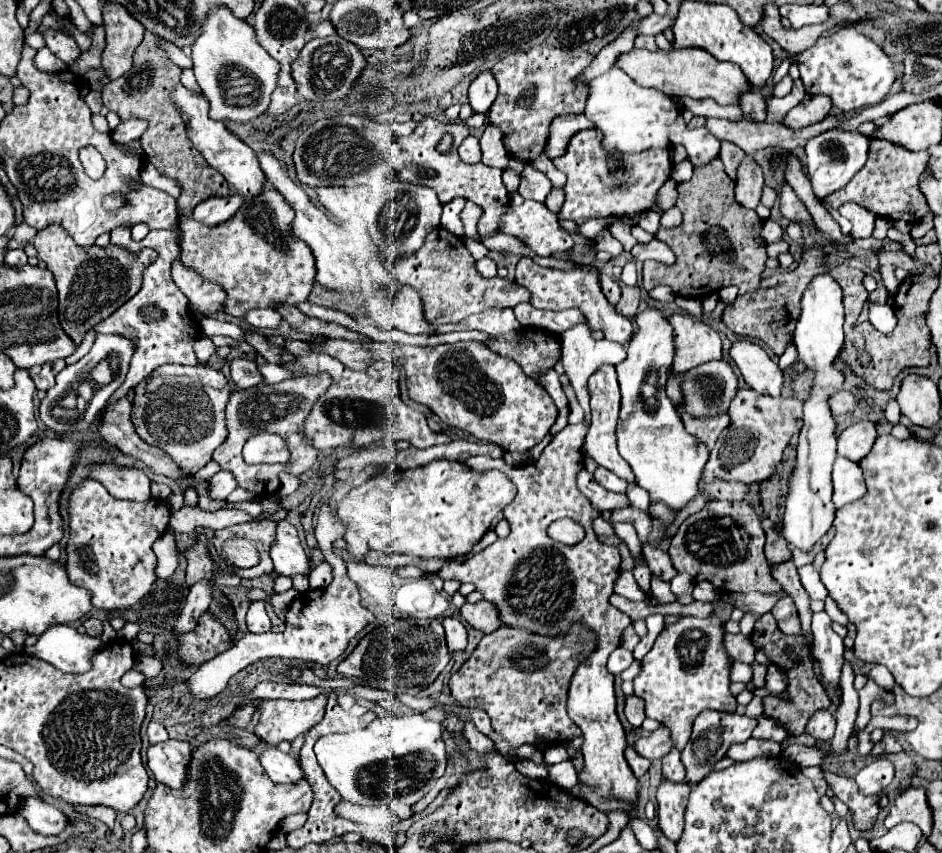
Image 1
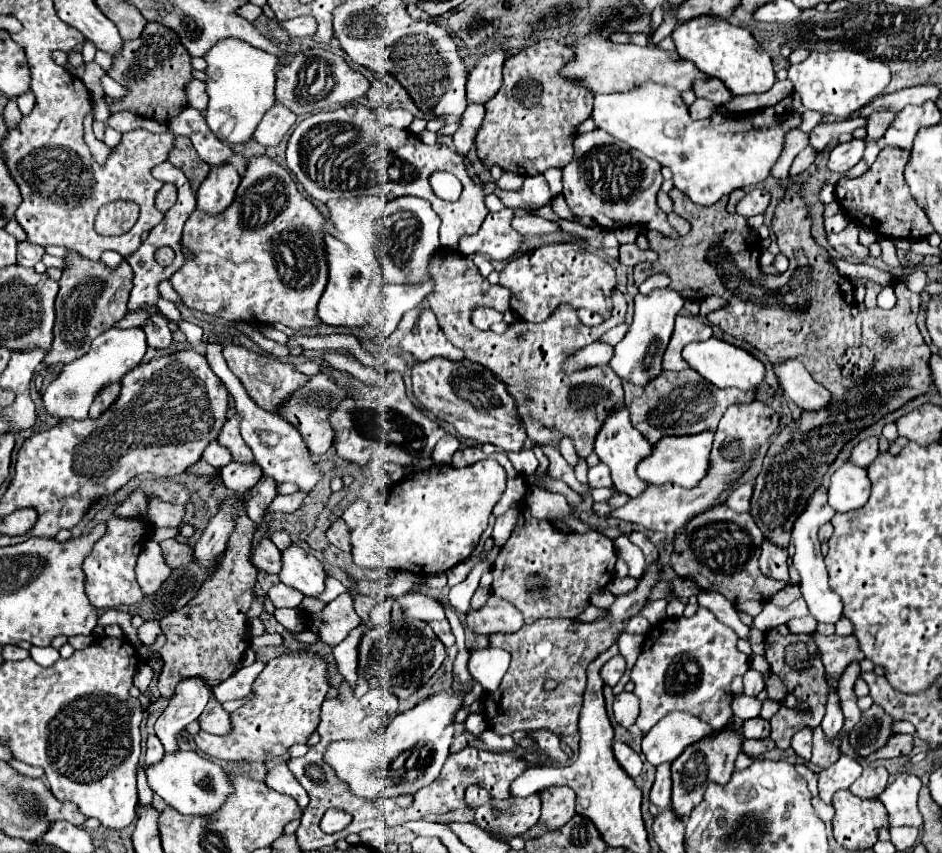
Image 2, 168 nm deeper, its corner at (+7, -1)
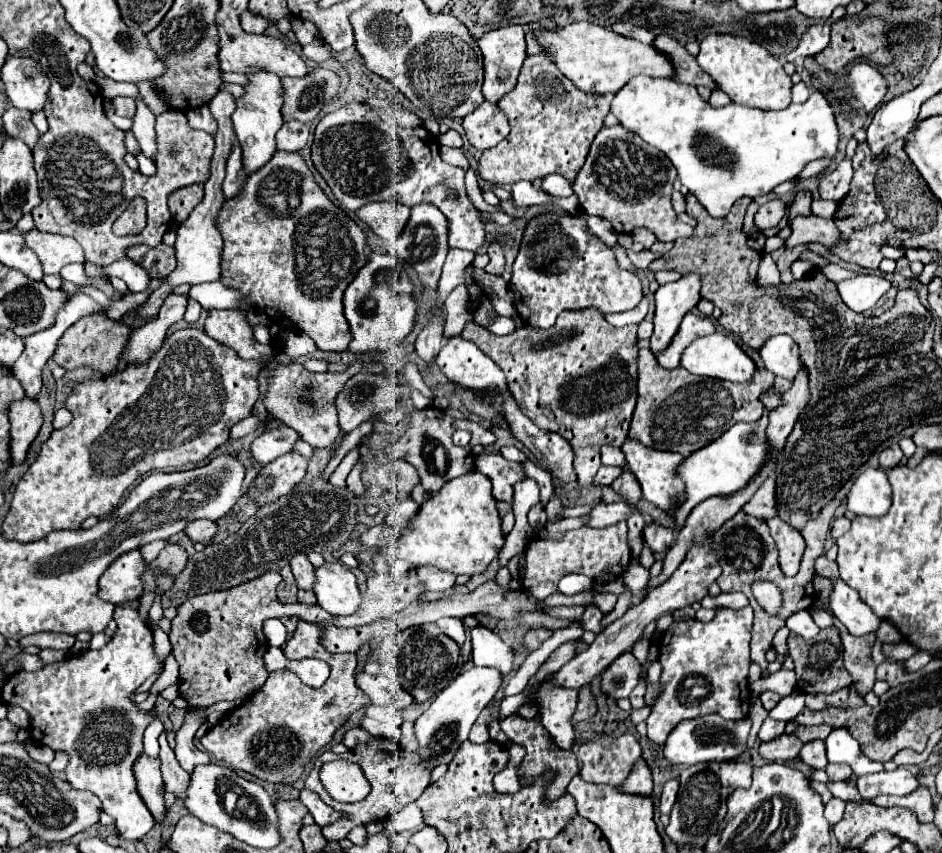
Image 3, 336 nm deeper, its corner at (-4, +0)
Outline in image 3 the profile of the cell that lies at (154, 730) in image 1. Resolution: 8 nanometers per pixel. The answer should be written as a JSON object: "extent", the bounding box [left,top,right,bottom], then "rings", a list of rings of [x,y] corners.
{"extent":[158,732,190,800],"rings":[[[162,732],[158,736],[158,742],[160,742],[160,760],[162,760],[160,770],[162,770],[162,776],[164,776],[164,790],[174,794],[180,800],[186,800],[186,788],[190,784],[190,774],[180,768],[172,748],[168,746],[166,732]]]}

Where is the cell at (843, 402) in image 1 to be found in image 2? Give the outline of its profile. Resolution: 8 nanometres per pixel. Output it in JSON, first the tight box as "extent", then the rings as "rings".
{"extent":[773,361,831,411],"rings":[[[785,361],[773,365],[777,381],[783,385],[783,391],[805,411],[821,411],[831,403],[831,393],[819,385],[809,371],[799,361]]]}

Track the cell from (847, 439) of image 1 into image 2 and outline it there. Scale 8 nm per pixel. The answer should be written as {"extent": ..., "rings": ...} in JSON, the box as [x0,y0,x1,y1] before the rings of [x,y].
{"extent":[849,437,879,467],"rings":[[[867,437],[863,439],[859,445],[855,445],[855,449],[851,451],[849,455],[849,461],[853,465],[859,465],[859,467],[867,467],[879,453],[879,447],[877,447],[877,437]]]}

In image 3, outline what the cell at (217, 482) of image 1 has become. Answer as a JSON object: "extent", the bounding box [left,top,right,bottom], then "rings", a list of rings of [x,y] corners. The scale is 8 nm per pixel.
{"extent":[252,424,300,464],"rings":[[[282,424],[280,428],[276,428],[272,432],[264,432],[258,438],[254,438],[252,456],[260,464],[268,464],[268,462],[276,460],[278,456],[294,450],[294,444],[298,442],[298,438],[300,438],[300,434],[294,428]]]}

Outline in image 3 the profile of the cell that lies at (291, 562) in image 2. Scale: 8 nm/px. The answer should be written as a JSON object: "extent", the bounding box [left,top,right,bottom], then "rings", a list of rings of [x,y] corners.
{"extent":[314,564,362,616],"rings":[[[330,564],[316,568],[314,594],[318,604],[332,616],[350,616],[362,604],[362,594],[356,586],[356,576],[344,564]]]}

